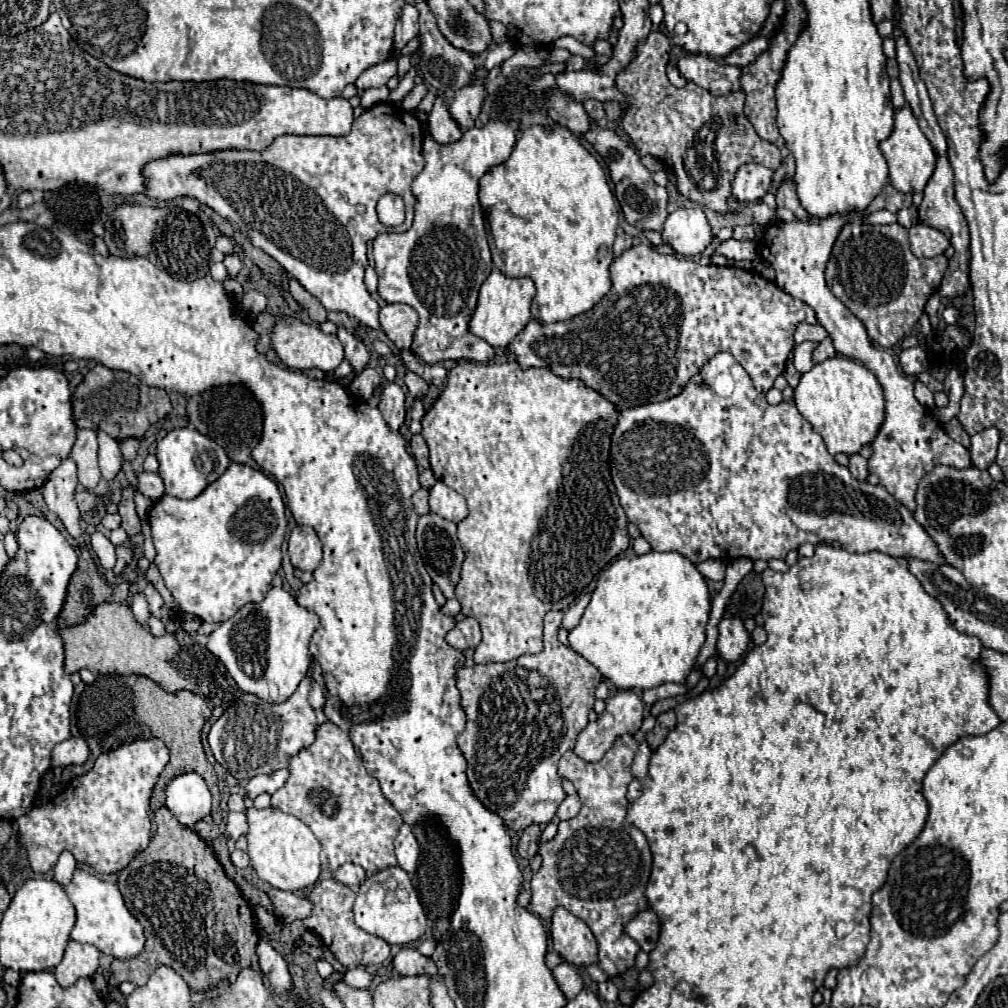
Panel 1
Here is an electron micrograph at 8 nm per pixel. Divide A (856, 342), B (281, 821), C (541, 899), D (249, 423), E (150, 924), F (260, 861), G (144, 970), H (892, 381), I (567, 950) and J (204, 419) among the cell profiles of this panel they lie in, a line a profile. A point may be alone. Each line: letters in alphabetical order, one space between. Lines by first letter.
A H
B F
C
D J
E G
I

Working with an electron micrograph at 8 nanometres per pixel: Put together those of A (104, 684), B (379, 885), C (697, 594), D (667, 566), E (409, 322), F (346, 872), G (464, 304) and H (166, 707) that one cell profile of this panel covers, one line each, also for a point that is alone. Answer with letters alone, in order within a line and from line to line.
A H
B
C D
E
F
G

